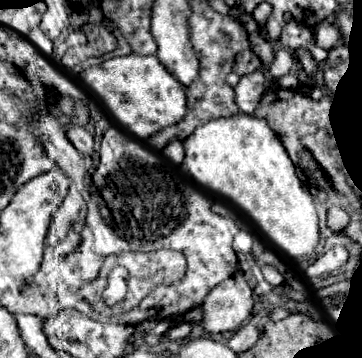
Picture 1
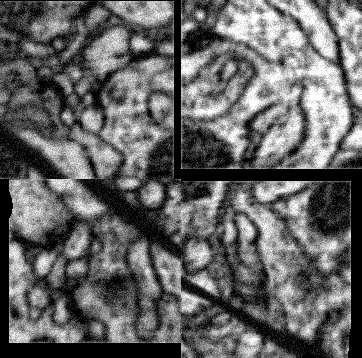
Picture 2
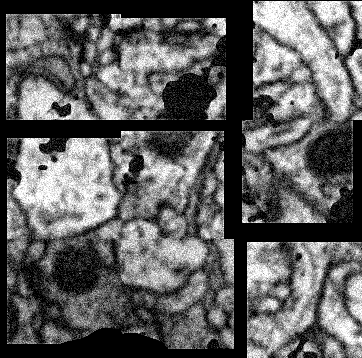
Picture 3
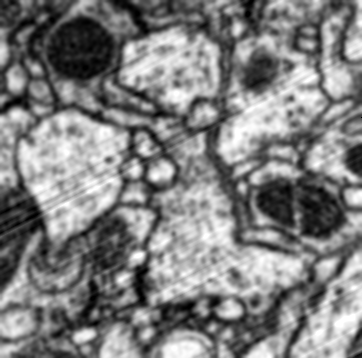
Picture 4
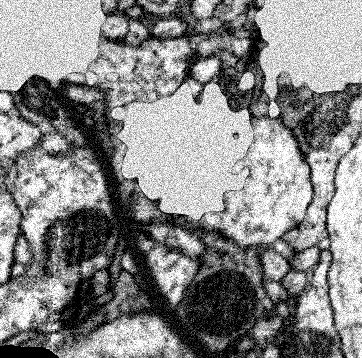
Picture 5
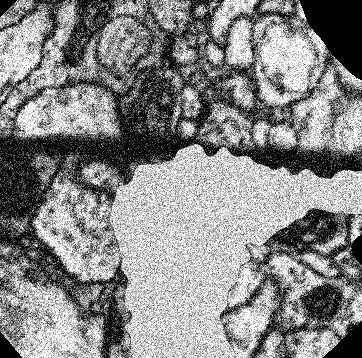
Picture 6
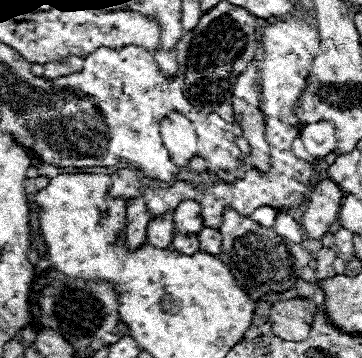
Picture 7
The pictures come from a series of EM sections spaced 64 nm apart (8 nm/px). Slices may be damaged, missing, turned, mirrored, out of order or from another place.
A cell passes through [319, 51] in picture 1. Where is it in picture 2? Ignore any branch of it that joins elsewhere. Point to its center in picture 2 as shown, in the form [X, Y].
[37, 297]

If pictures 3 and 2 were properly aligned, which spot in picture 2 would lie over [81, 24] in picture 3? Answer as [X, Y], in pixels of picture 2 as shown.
[61, 68]

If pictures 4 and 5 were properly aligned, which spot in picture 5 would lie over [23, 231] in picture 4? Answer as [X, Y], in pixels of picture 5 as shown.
[313, 121]

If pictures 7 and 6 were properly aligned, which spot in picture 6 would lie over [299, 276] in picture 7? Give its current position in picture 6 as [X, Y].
[157, 65]

